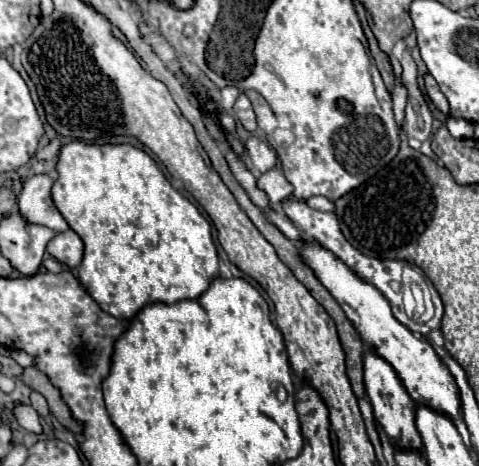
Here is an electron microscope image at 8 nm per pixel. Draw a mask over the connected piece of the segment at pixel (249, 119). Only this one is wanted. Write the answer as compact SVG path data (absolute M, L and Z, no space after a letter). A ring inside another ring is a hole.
M243 92L237 98L237 102L233 106L233 112L241 120L241 124L243 124L245 130L249 130L249 132L255 132L257 130L257 120L255 120L255 114L253 114L253 106L251 106L249 98Z

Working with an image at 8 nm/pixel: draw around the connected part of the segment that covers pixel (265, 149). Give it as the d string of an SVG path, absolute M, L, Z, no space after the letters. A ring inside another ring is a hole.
M249 136L243 146L245 146L245 154L247 154L249 164L255 170L259 170L261 174L267 172L267 170L271 170L275 166L275 160L277 160L275 150L265 140L261 140L257 136Z

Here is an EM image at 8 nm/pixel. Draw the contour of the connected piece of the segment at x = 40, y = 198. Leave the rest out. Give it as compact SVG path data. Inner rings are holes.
M35 174L35 176L27 178L23 184L23 190L17 198L17 206L29 222L49 226L55 232L65 232L69 228L69 224L51 200L53 182L55 182L55 178L47 176L47 174Z

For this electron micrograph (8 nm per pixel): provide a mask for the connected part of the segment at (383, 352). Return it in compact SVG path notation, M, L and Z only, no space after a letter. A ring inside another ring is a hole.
M315 242L301 244L301 256L305 262L313 268L321 284L333 294L333 298L341 304L347 318L355 324L357 332L361 334L361 340L373 348L379 356L383 356L399 374L405 390L417 404L427 404L433 410L439 410L451 418L455 418L461 412L461 400L457 392L457 384L453 376L449 374L447 366L441 362L441 358L435 354L433 346L417 338L407 326L403 326L393 314L391 306L385 300L385 296L371 284L363 282L349 266L345 266L337 256L333 256L329 250L321 248Z

